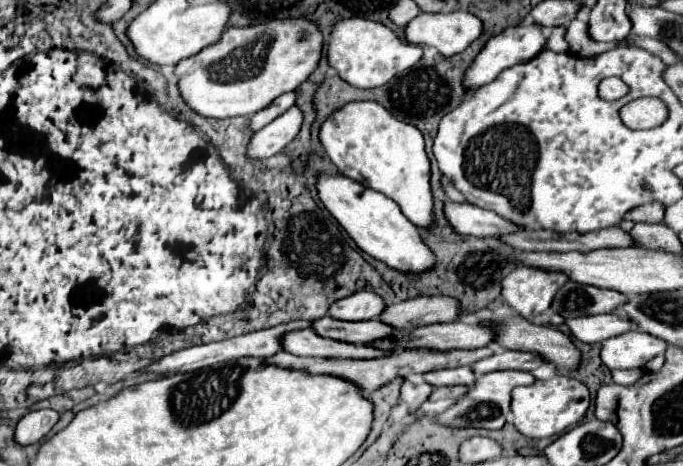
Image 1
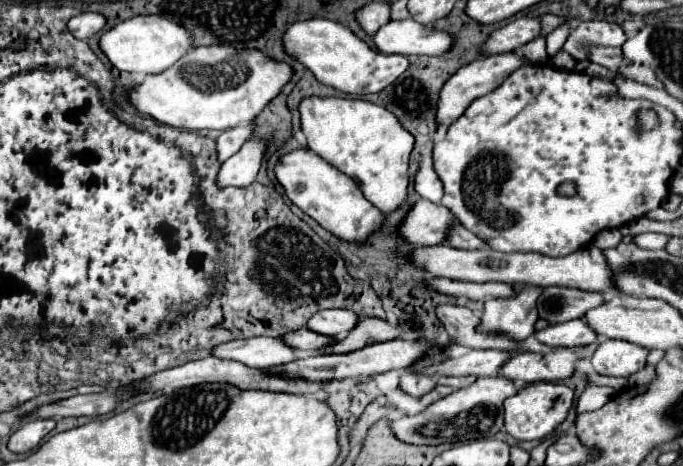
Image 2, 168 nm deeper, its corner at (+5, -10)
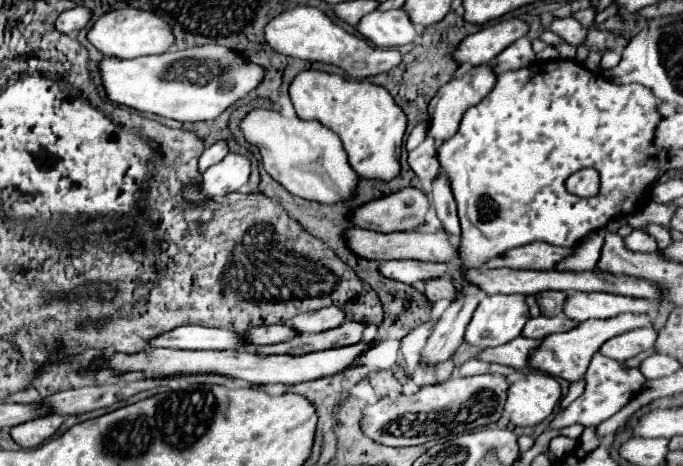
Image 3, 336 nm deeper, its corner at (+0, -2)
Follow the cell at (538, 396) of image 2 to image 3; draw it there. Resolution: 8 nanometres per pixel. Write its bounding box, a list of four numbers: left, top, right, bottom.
[505,371,561,427]

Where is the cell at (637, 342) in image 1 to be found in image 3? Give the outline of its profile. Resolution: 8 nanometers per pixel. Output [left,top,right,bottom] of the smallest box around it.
[599,327,657,363]

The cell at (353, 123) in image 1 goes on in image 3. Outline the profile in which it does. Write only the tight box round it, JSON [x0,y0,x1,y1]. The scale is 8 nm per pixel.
[289,71,407,183]

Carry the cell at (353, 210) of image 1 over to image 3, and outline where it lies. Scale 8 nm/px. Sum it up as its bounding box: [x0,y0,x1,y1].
[241,109,359,205]

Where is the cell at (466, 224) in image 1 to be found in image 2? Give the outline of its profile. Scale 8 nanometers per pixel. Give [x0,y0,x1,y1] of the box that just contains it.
[398,199,456,245]

